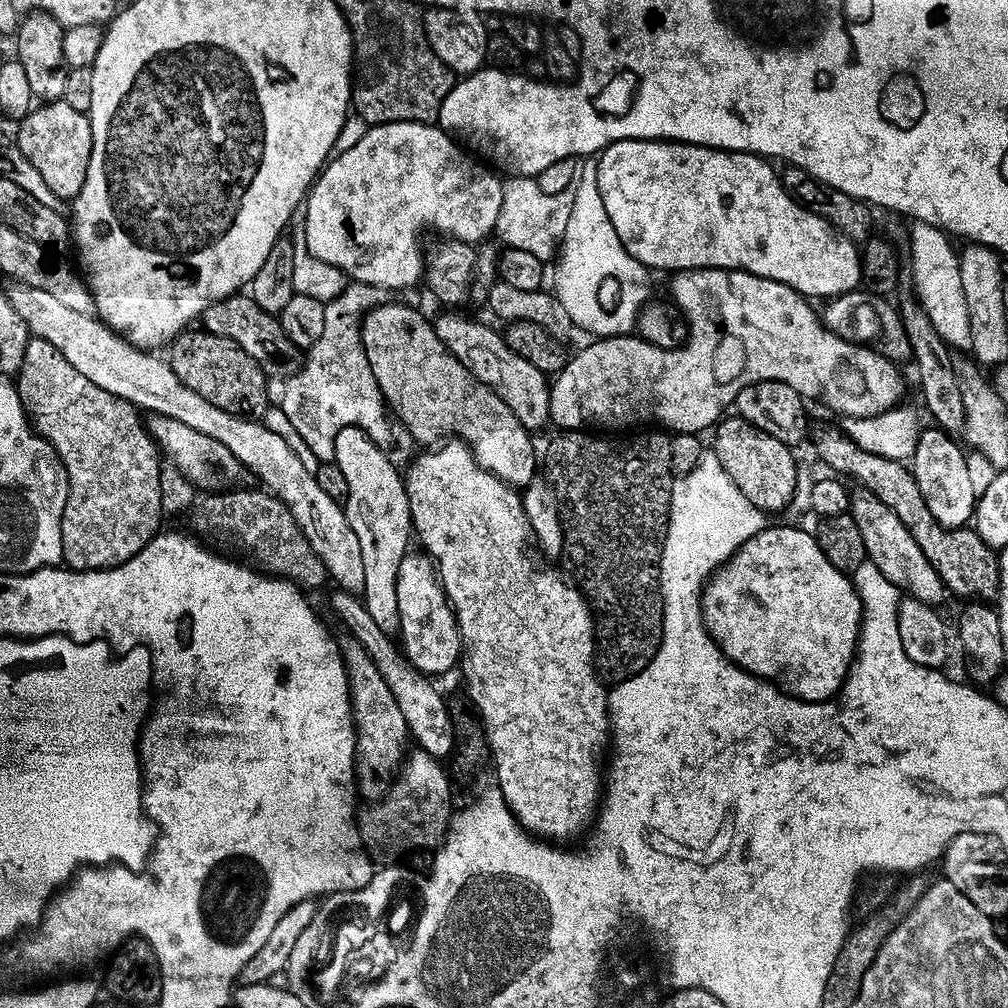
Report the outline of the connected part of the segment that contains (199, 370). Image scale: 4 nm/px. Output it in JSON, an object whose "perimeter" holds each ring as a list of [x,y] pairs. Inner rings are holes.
{"perimeter":[[[203,330],[185,331],[173,341],[168,361],[178,378],[206,401],[234,416],[263,417],[270,407],[269,377],[238,342]]]}

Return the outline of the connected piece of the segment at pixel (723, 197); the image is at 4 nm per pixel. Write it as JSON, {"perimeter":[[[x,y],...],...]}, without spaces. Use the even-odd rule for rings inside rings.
{"perimeter":[[[614,140],[607,148],[599,153],[598,159],[600,161],[600,169],[598,170],[598,188],[602,194],[602,200],[605,202],[606,210],[609,212],[610,218],[613,220],[614,228],[618,232],[618,236],[625,244],[626,250],[631,256],[636,258],[638,262],[642,263],[649,270],[657,272],[668,272],[667,274],[675,274],[677,272],[690,272],[693,268],[733,268],[739,272],[749,272],[750,274],[758,274],[762,278],[770,278],[774,282],[782,282],[801,292],[803,296],[815,298],[815,296],[824,296],[823,298],[831,298],[840,296],[843,292],[851,292],[857,287],[856,283],[861,283],[862,280],[862,256],[858,251],[857,245],[849,240],[839,231],[833,227],[829,220],[824,220],[818,213],[811,212],[808,207],[805,207],[799,200],[795,199],[793,193],[784,188],[783,182],[780,181],[777,169],[772,169],[773,165],[769,163],[763,156],[756,156],[753,152],[726,152],[723,148],[707,148],[705,144],[685,144],[683,142],[673,142],[671,140]]]}

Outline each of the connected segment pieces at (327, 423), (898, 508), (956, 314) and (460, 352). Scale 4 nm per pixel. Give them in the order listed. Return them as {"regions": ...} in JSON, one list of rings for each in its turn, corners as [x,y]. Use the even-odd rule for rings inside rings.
{"regions":[[[[356,281],[349,283],[345,291],[325,303],[327,330],[314,346],[307,349],[300,371],[283,383],[280,407],[292,422],[297,437],[303,439],[320,460],[330,462],[335,459],[337,436],[348,428],[362,429],[384,451],[389,451],[394,442],[386,399],[361,339],[364,316],[387,300],[387,289]]],[[[826,424],[820,425],[817,430],[815,427],[812,438],[816,440],[816,452],[819,458],[830,469],[838,472],[837,475],[858,478],[863,487],[870,489],[884,505],[890,506],[898,514],[951,595],[954,593],[966,598],[964,600],[982,598],[984,595],[985,601],[993,601],[999,593],[1000,582],[997,553],[984,543],[973,527],[956,529],[942,527],[930,512],[911,469],[903,461],[862,452],[851,438],[839,427],[836,428]]],[[[917,223],[912,232],[912,263],[910,269],[915,281],[915,295],[921,309],[933,322],[943,341],[956,350],[969,347],[971,326],[963,297],[962,279],[959,274],[960,257],[957,249],[944,244],[945,233],[933,224]]],[[[464,316],[435,317],[434,327],[438,338],[449,352],[462,361],[476,379],[496,392],[498,398],[502,398],[502,402],[506,402],[506,406],[514,410],[514,414],[524,423],[525,428],[535,430],[549,422],[552,402],[549,377],[526,358],[508,348],[505,337],[500,332],[496,333],[484,324],[475,324]]]]}

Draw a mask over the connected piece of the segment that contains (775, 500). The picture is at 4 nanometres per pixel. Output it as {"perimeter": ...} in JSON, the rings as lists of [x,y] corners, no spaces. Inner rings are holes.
{"perimeter":[[[732,414],[721,419],[715,425],[715,432],[716,448],[714,448],[714,455],[719,458],[720,465],[726,470],[726,474],[730,474],[730,478],[734,478],[738,490],[742,490],[742,494],[746,494],[746,498],[755,508],[759,508],[768,514],[780,512],[795,498],[796,460],[792,457],[793,449],[789,445],[782,443],[770,434],[766,434],[766,430],[754,426],[749,420],[743,420],[739,414]]]}

